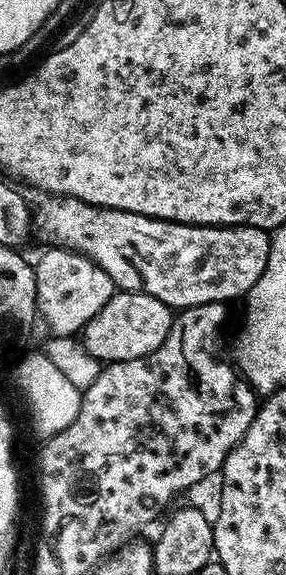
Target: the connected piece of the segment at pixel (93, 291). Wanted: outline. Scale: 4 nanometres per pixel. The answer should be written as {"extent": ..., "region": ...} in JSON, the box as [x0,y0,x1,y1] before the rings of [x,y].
{"extent":[33,246,117,336],"region":[[[54,246],[48,247],[46,249],[47,253],[40,258],[39,261],[34,261],[33,267],[35,270],[35,285],[37,286],[37,302],[39,303],[39,314],[42,323],[47,323],[50,330],[54,335],[57,336],[75,336],[76,334],[82,333],[82,330],[109,302],[109,298],[114,296],[117,289],[115,283],[109,278],[109,274],[105,274],[105,270],[101,270],[101,266],[97,266],[88,256],[82,256],[80,252],[68,252],[65,248],[56,248]]]}

